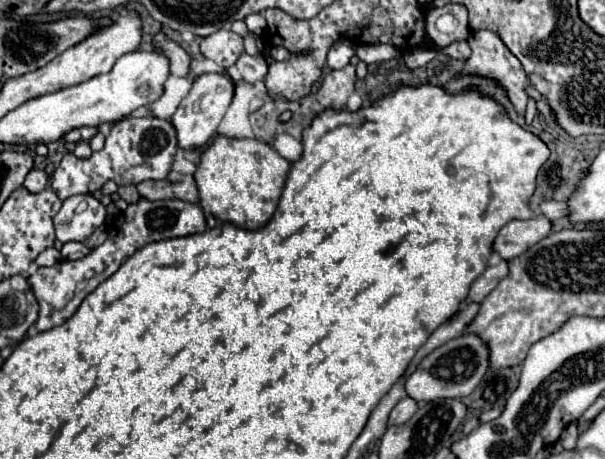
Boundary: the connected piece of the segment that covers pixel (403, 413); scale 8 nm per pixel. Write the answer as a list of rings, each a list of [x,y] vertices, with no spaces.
[[[405,397],[405,399],[401,399],[401,401],[395,405],[395,409],[391,411],[391,415],[389,415],[389,423],[391,423],[391,425],[407,423],[407,421],[415,415],[417,409],[419,409],[419,407],[417,407],[417,401],[411,399],[411,397]]]

